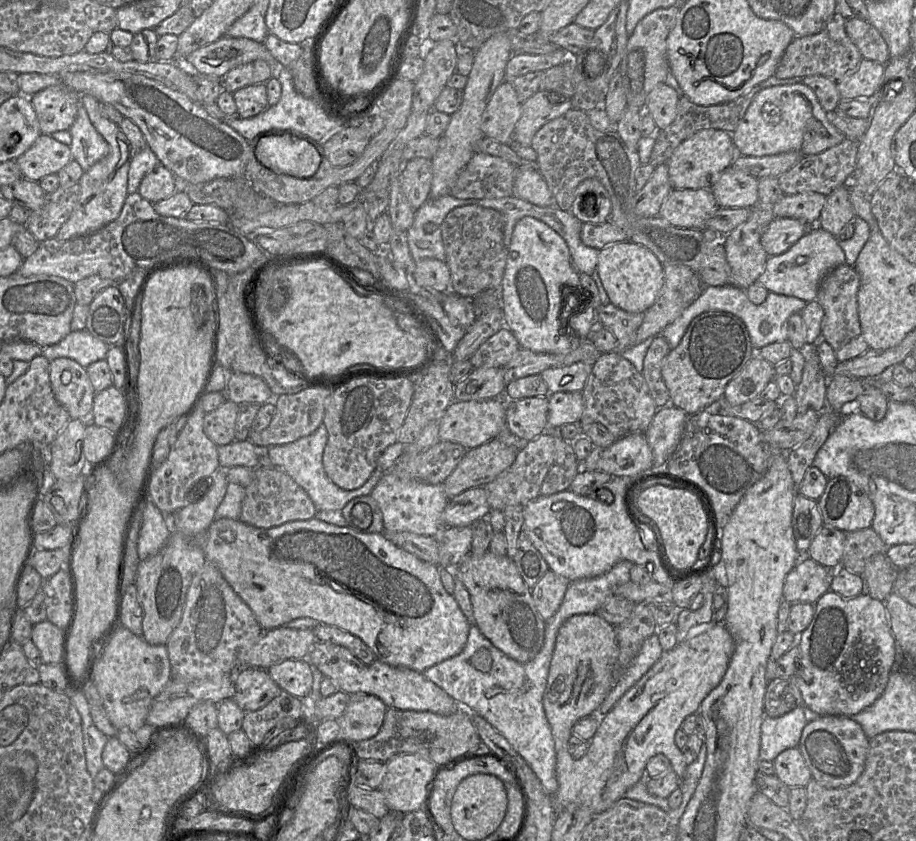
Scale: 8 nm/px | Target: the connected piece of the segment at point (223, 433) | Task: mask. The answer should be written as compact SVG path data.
M227 399L217 409L204 416L203 429L207 437L217 446L235 441L235 424L238 404Z

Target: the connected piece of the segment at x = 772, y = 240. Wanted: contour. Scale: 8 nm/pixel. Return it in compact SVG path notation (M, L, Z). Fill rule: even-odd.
M776 218L764 230L761 245L769 257L783 254L798 242L809 228L805 222L795 218Z

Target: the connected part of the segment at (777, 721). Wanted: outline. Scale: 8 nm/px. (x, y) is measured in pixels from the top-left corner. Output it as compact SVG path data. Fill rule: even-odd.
M798 706L783 716L765 716L761 725L760 760L774 761L783 751L799 746L804 727L819 714Z

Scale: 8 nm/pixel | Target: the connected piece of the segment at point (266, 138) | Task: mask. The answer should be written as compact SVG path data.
M263 135L255 146L257 160L276 173L298 179L312 177L320 167L322 156L309 141L288 135Z

